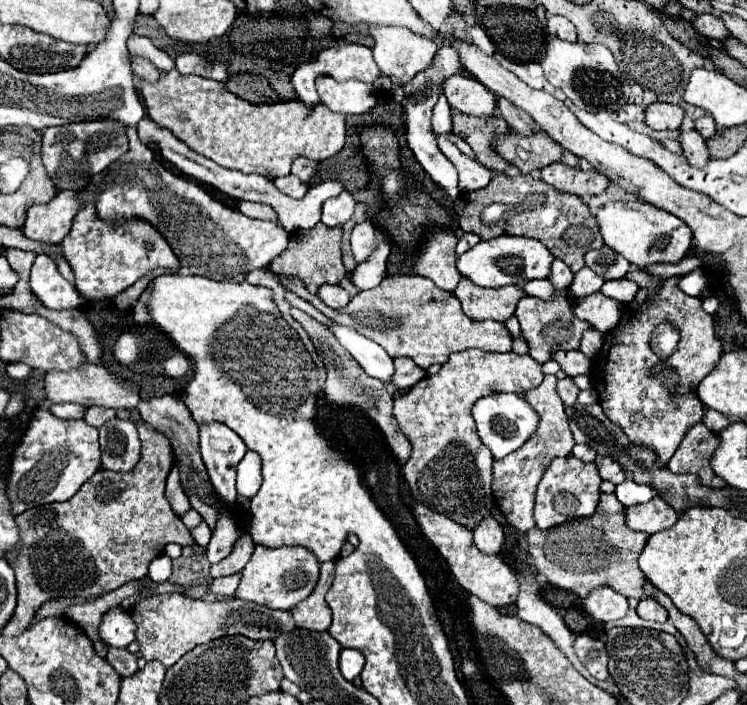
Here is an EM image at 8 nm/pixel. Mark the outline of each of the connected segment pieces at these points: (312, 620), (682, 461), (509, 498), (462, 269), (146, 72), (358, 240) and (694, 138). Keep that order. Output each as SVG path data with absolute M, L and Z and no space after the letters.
M335 561L321 563L321 575L317 581L317 587L305 601L301 601L297 607L291 609L291 615L299 627L311 629L311 631L329 629L331 613L329 613L329 605L325 605L325 593L331 587L333 573L335 573Z
M697 423L695 427L689 429L687 437L681 441L679 449L667 463L667 469L671 473L693 473L699 477L699 483L711 489L729 489L729 485L721 477L717 477L711 469L711 457L713 449L717 449L717 441L719 441L717 433L713 433L711 437L711 431L703 423Z
M545 375L541 387L529 389L523 395L525 401L539 415L537 431L533 433L533 437L529 437L529 441L525 441L525 445L521 445L521 449L517 449L517 451L509 453L509 457L503 457L501 461L493 463L493 495L495 495L495 501L499 503L499 509L505 515L507 523L513 525L515 529L519 529L521 533L535 527L535 519L533 519L535 489L537 489L537 483L541 481L545 469L549 467L549 463L555 457L571 455L571 449L575 445L563 401L559 399L559 395L555 391L555 383L557 383L555 375Z
M503 235L489 241L479 241L463 255L457 255L455 267L463 277L471 279L479 287L503 287L503 285L521 287L525 281L531 279L547 279L553 259L555 257L549 253L549 249L535 239Z
M131 57L131 71L149 83L159 79L159 69L145 57Z
M365 219L363 223L359 223L357 227L353 227L353 233L351 233L351 251L357 259L357 263L363 263L365 257L371 255L373 247L375 247L375 233L377 233L377 227L371 219Z
M681 129L679 143L681 143L683 155L687 157L689 165L705 167L705 163L709 161L709 151L707 151L707 145L705 145L705 139L701 137L701 133L697 133L697 129L691 129L691 131Z

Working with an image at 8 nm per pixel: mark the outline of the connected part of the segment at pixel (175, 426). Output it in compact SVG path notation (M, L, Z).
M163 395L163 397L153 397L147 401L139 401L139 415L145 423L149 423L153 429L163 431L167 435L167 439L171 441L171 447L175 451L175 459L179 465L179 477L181 477L181 485L185 495L191 501L191 507L209 523L209 527L213 529L217 523L217 513L221 507L221 501L215 497L215 491L211 487L211 481L205 473L205 465L199 453L199 427L193 421L193 415L189 413L187 405L173 395Z

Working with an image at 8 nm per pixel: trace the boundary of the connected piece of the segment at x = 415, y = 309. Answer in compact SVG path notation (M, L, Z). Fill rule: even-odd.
M387 275L381 285L369 291L359 291L343 309L325 307L323 301L305 291L305 285L295 277L279 277L279 281L329 319L353 327L365 337L377 341L391 357L411 357L421 369L429 369L433 363L443 365L451 353L465 351L469 347L491 353L507 353L513 345L513 337L505 323L469 319L453 293L439 289L431 279L421 275Z

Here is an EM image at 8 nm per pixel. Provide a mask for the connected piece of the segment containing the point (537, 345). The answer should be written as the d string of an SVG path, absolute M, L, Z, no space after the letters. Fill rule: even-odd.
M565 289L565 291L557 291L557 297L553 297L553 301L543 301L543 299L525 295L517 303L515 315L517 315L519 323L521 323L523 337L529 343L529 355L537 363L549 361L553 351L559 351L559 349L579 349L583 331L587 331L591 325L587 321L581 321L581 319L575 317L573 301L575 301L573 293L569 289Z

